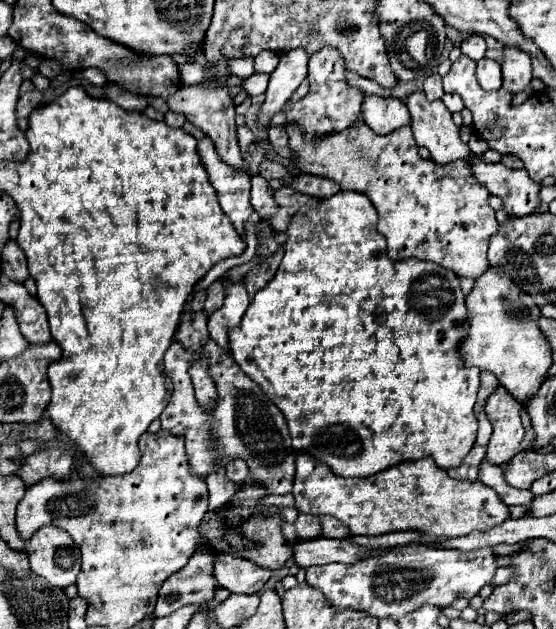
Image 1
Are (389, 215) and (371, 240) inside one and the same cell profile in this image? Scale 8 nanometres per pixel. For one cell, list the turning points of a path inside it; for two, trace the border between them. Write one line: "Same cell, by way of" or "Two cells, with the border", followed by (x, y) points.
Two cells, with the border (341, 190), (361, 192), (372, 201), (379, 216), (377, 231), (386, 239), (389, 259), (392, 259), (394, 262), (415, 259), (425, 260)

